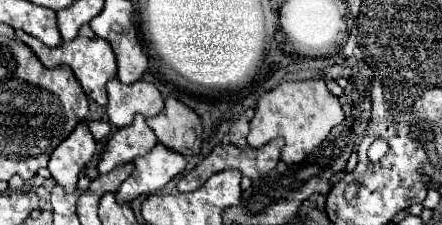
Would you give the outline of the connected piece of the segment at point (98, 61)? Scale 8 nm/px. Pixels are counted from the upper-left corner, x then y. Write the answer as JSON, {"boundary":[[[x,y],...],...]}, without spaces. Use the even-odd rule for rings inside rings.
{"boundary":[[[82,25],[82,27],[80,27],[76,39],[66,41],[66,43],[62,43],[62,45],[58,45],[58,47],[46,47],[44,43],[40,43],[38,39],[34,39],[32,35],[28,35],[28,33],[20,31],[20,29],[16,31],[16,37],[18,37],[20,41],[24,41],[24,43],[36,53],[36,57],[44,63],[44,67],[68,65],[68,67],[74,71],[74,75],[76,75],[78,83],[82,85],[84,93],[86,93],[90,99],[94,99],[98,105],[106,105],[106,103],[108,103],[108,99],[106,99],[106,81],[112,79],[112,77],[116,77],[116,57],[114,57],[114,53],[112,53],[110,43],[106,43],[102,37],[94,35],[94,31],[92,31],[88,25]]]}

